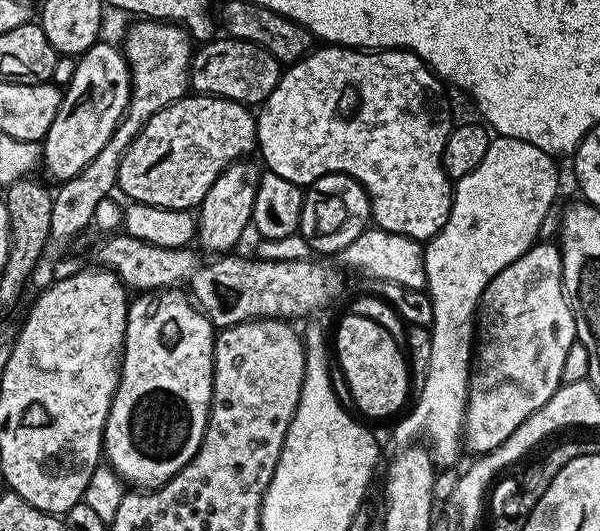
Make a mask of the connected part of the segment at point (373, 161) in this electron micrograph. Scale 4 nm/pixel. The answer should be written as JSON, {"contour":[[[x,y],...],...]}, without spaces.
{"contour":[[[330,44],[313,48],[307,57],[295,61],[281,72],[274,91],[259,106],[256,117],[256,144],[258,154],[260,153],[261,157],[259,160],[266,166],[267,172],[282,175],[282,179],[290,179],[290,183],[301,187],[313,185],[316,180],[327,173],[344,173],[347,177],[353,177],[368,192],[372,202],[371,220],[374,222],[375,228],[397,233],[414,241],[427,243],[432,236],[442,231],[442,227],[446,227],[454,188],[447,171],[443,169],[443,148],[446,147],[446,141],[453,131],[454,120],[452,121],[452,113],[448,110],[447,103],[444,102],[444,93],[440,88],[442,88],[442,82],[435,72],[428,68],[428,64],[420,56],[407,49],[357,51],[342,45]]]}

